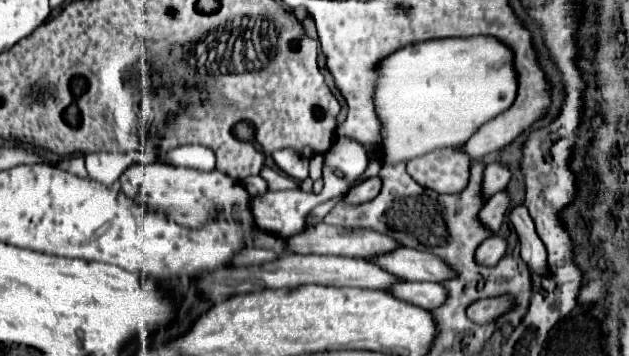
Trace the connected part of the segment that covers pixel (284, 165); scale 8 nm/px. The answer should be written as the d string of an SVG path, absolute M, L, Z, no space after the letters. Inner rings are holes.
M283 148L283 150L277 150L271 154L275 164L285 172L289 174L291 178L295 180L305 180L309 176L309 160L303 158L301 154L297 154L295 150L291 148Z

